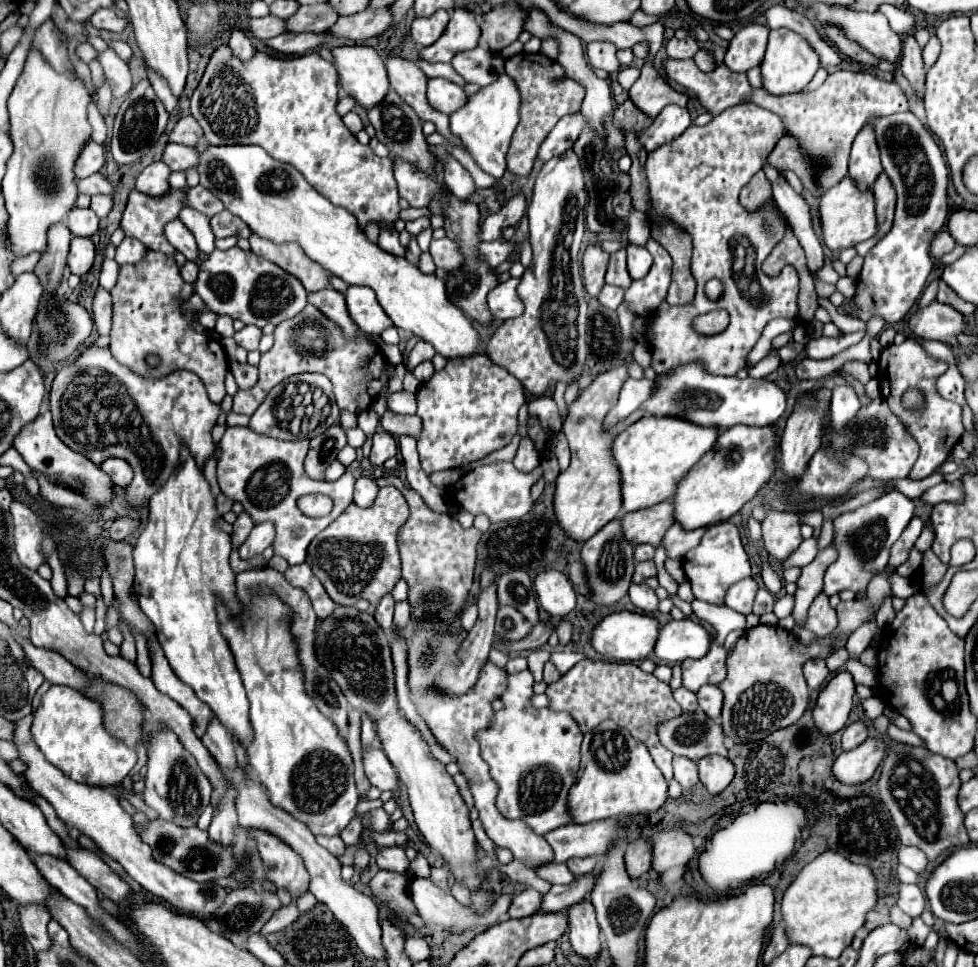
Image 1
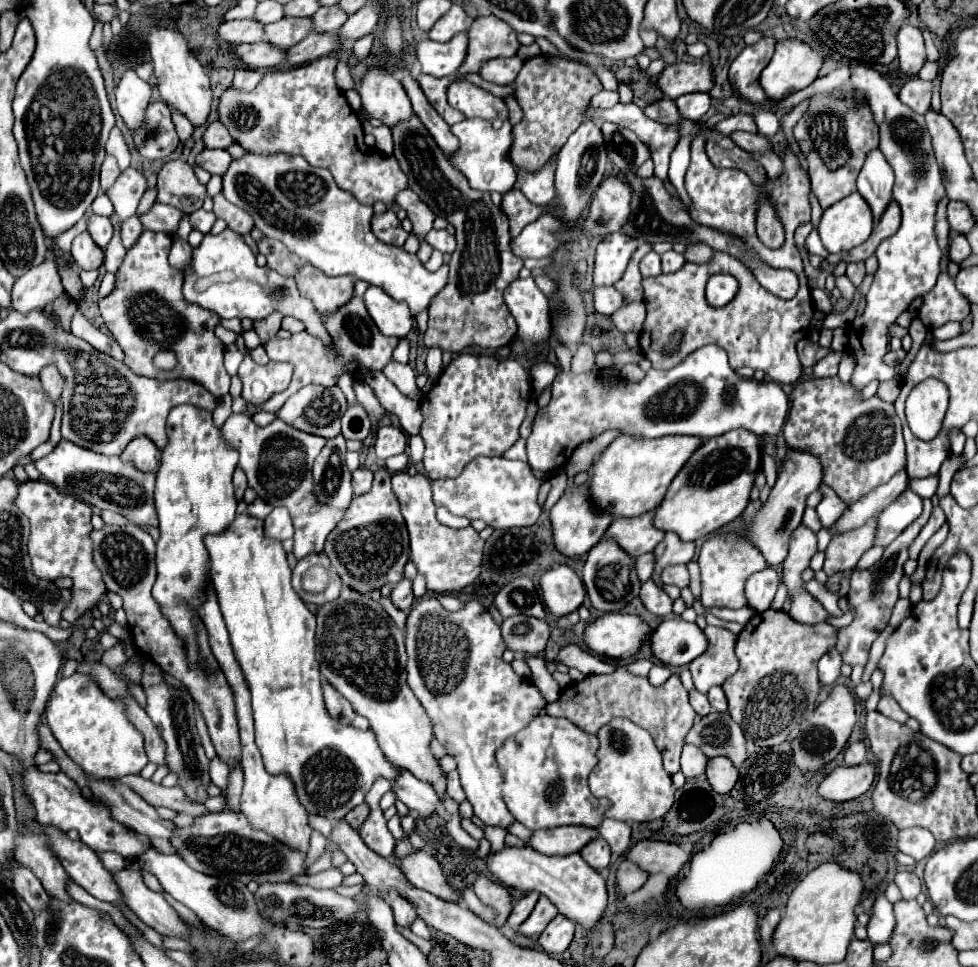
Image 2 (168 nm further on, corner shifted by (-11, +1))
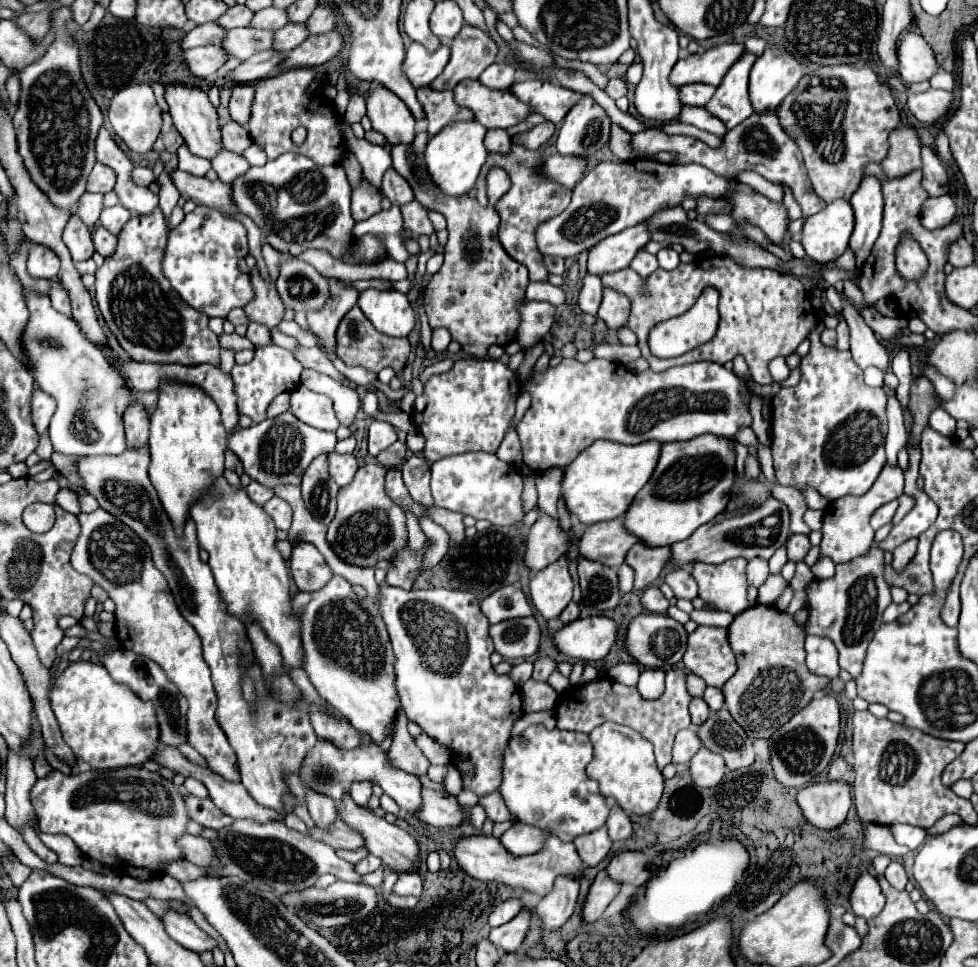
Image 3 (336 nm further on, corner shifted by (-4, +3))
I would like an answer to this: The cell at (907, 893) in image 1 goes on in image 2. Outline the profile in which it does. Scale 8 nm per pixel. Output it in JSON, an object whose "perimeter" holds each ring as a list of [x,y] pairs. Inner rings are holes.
{"perimeter":[[[900,869],[894,877],[900,893],[904,899],[916,899],[916,895],[922,891],[922,883],[920,879],[912,873],[912,871],[906,871],[906,869]]]}

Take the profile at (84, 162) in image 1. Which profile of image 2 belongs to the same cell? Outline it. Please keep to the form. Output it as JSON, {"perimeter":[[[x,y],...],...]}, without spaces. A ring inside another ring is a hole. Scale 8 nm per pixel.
{"perimeter":[[[106,155],[104,163],[102,163],[102,171],[100,171],[100,185],[102,185],[102,191],[108,191],[108,189],[114,185],[114,181],[116,181],[118,175],[120,175],[120,169],[118,169],[116,161],[114,161],[110,155]]]}

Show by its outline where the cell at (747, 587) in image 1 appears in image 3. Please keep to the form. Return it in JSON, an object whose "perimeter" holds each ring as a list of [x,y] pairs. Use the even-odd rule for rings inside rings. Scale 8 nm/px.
{"perimeter":[[[753,559],[749,561],[747,565],[747,583],[751,587],[761,587],[769,577],[769,567],[767,567],[767,561],[763,559]]]}

